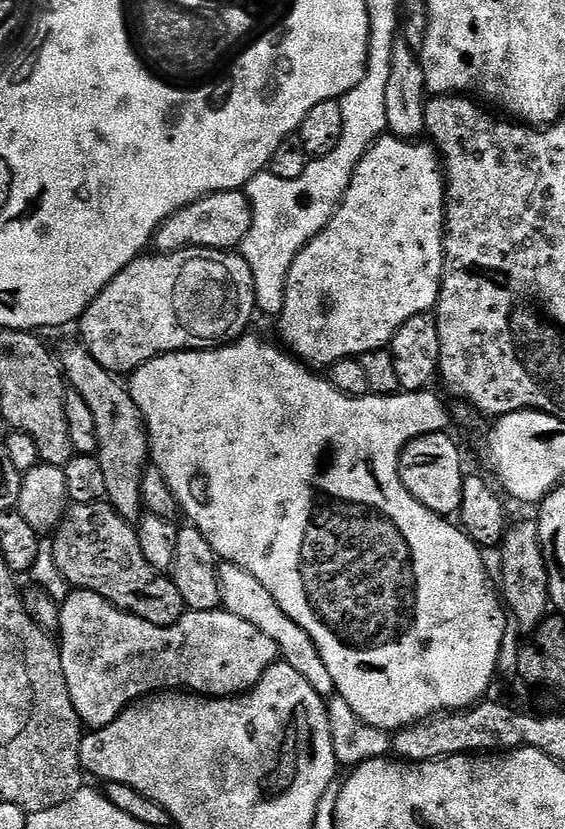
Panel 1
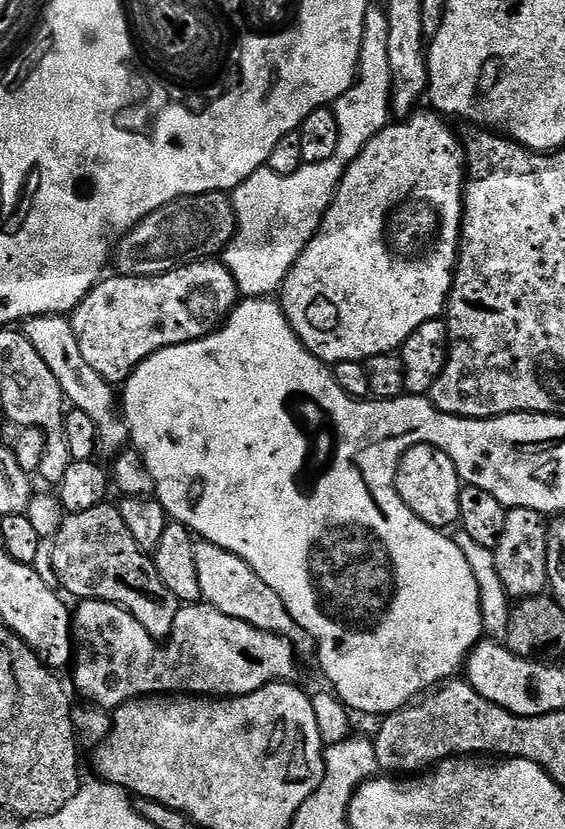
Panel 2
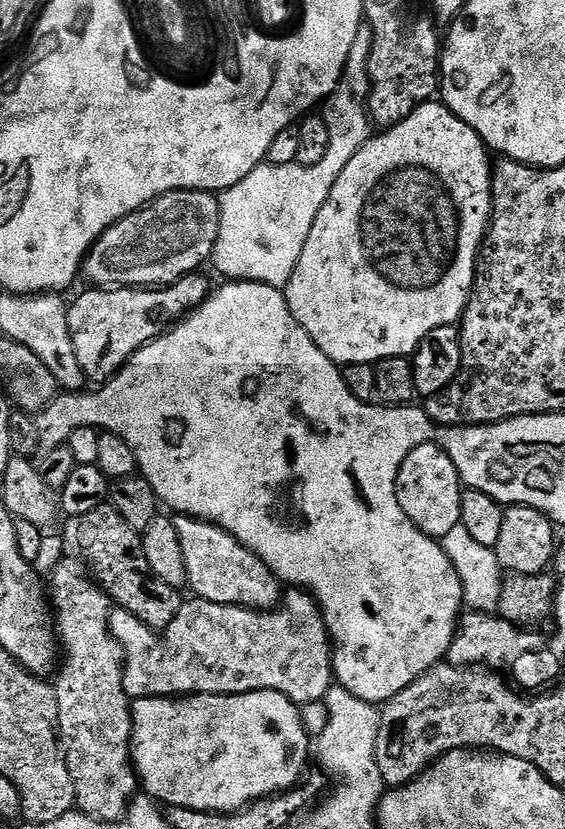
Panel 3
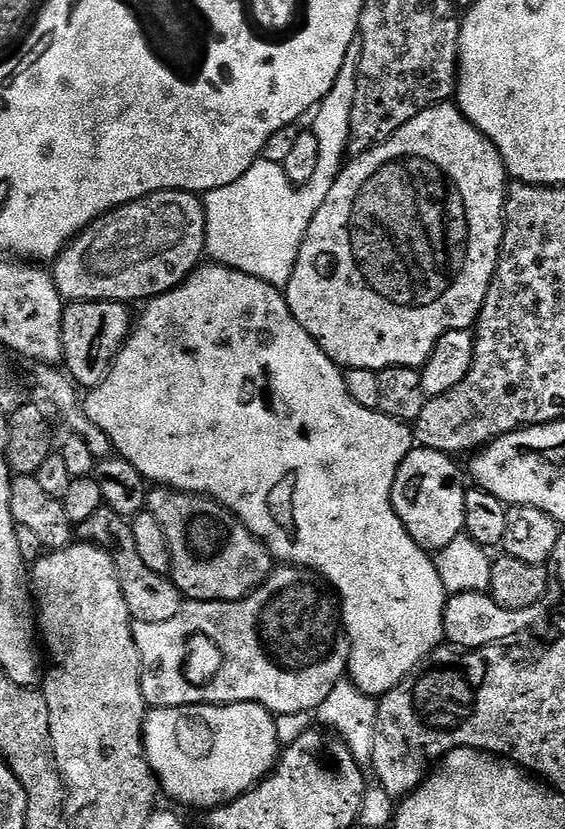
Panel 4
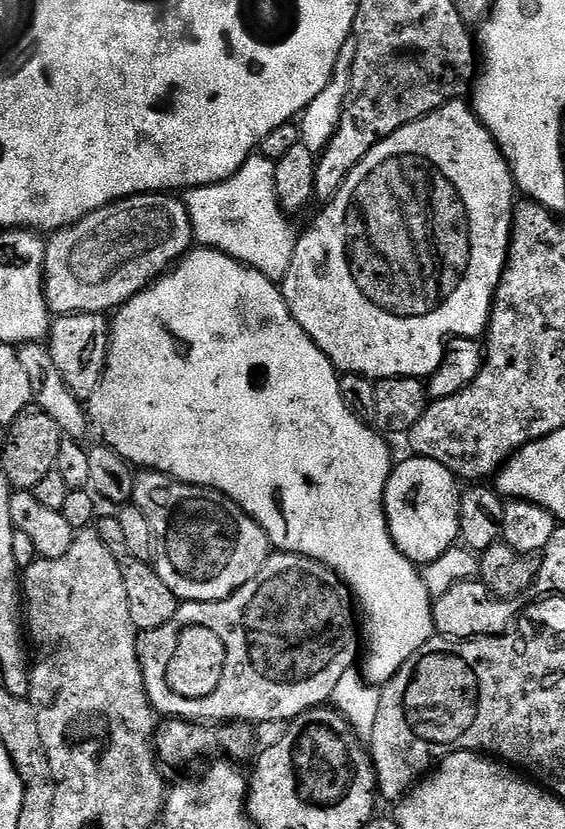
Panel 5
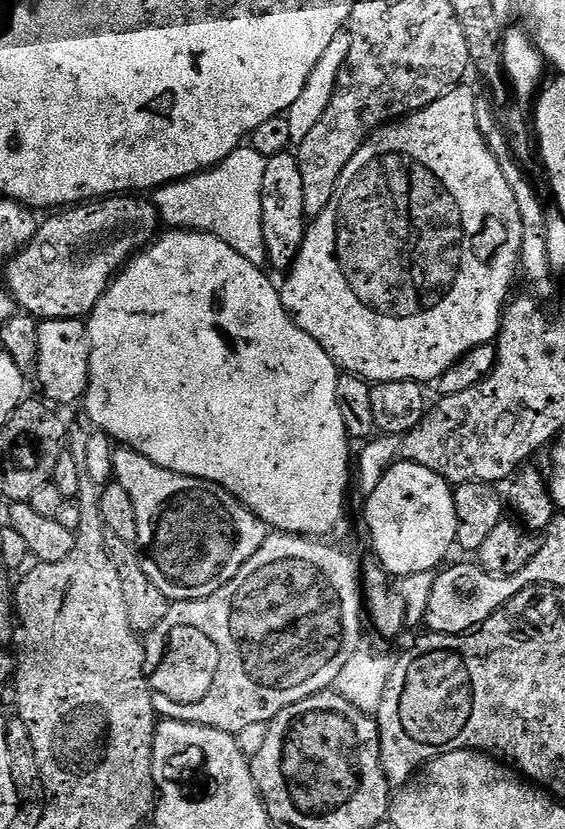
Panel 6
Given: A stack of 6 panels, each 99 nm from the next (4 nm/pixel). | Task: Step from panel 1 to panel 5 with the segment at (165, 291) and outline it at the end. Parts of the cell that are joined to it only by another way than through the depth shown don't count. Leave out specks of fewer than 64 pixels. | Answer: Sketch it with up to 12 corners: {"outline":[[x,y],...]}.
{"outline":[[102,312],[56,316],[50,351],[87,402],[108,365]]}

